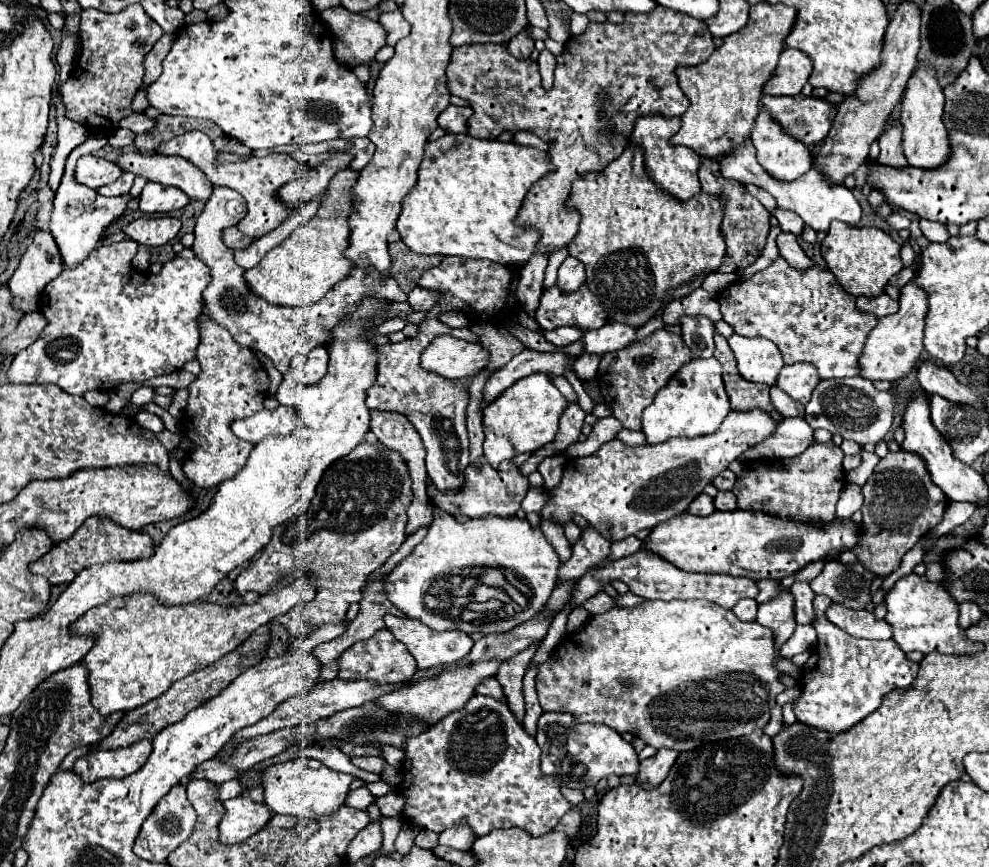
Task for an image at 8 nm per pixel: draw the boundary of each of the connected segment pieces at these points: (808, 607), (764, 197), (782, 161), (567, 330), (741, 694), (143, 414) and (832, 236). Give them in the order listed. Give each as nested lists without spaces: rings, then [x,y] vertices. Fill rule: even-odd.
[[[794,583],[790,587],[790,593],[794,595],[794,619],[796,623],[810,623],[812,621],[812,599],[814,591],[810,589],[808,583]]]
[[[748,185],[746,189],[748,189],[768,211],[774,211],[774,209],[776,209],[776,203],[774,203],[774,199],[772,199],[772,195],[770,195],[768,191],[762,191],[760,187],[754,187],[754,185]]]
[[[760,109],[754,125],[752,143],[756,147],[758,163],[780,181],[794,181],[812,169],[810,151],[782,133],[778,123],[774,123],[764,109]]]
[[[558,327],[554,331],[546,331],[544,333],[546,341],[554,343],[556,347],[564,347],[564,345],[572,345],[582,337],[582,331],[576,327]]]
[[[694,599],[694,601],[644,601],[636,607],[614,607],[608,613],[592,615],[588,623],[576,631],[566,635],[556,649],[552,651],[550,659],[542,665],[538,665],[536,675],[536,691],[540,699],[542,711],[564,711],[574,717],[576,723],[596,723],[596,725],[608,725],[620,735],[632,733],[634,737],[640,737],[646,745],[652,745],[656,749],[674,749],[674,751],[690,751],[702,745],[704,741],[720,741],[720,739],[732,739],[750,735],[754,729],[762,729],[770,719],[770,709],[776,705],[776,695],[784,691],[784,685],[778,681],[780,671],[774,667],[774,659],[778,657],[778,651],[774,651],[774,637],[768,627],[758,625],[756,621],[744,623],[732,611],[726,611],[706,599]]]
[[[140,411],[135,415],[137,423],[143,428],[158,433],[165,429],[160,417],[148,411]]]
[[[842,221],[830,223],[828,235],[822,241],[822,257],[842,289],[854,297],[882,295],[888,279],[904,267],[900,259],[900,245],[888,233],[876,227],[850,227]]]

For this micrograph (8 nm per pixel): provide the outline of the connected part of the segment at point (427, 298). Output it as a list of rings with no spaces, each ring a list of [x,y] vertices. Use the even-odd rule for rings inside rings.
[[[414,287],[408,293],[408,303],[416,309],[416,311],[430,311],[436,303],[438,303],[438,291],[432,289],[424,289],[424,287]]]

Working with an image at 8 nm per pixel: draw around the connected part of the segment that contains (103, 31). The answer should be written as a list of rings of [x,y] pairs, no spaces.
[[[134,3],[124,11],[110,15],[98,9],[84,9],[80,15],[80,55],[70,79],[62,85],[66,115],[84,127],[94,127],[102,133],[114,133],[118,121],[130,115],[130,101],[142,85],[142,59],[152,45],[162,37],[162,29],[144,9]]]

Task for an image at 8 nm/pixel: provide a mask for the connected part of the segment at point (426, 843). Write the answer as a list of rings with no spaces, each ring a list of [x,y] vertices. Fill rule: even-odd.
[[[423,829],[415,838],[414,843],[424,849],[432,849],[438,845],[439,835],[433,831]]]

